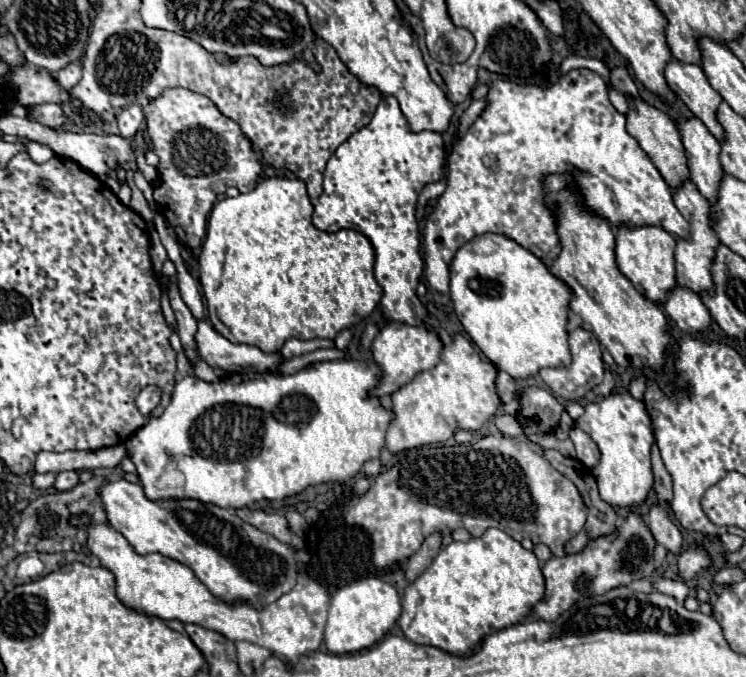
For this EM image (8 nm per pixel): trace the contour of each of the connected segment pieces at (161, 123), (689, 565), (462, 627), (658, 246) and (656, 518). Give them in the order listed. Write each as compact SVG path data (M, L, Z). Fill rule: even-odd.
M172 88L144 106L146 134L152 142L152 150L158 154L158 180L154 186L154 200L160 214L174 228L178 242L192 252L202 246L206 236L206 224L210 210L218 198L214 190L226 190L230 186L252 190L260 172L260 154L252 150L250 140L240 126L224 116L212 100L202 94ZM186 172L202 172L188 176Z
M690 548L678 556L678 576L684 582L688 582L706 566L710 566L710 558L700 548Z
M488 528L482 536L468 542L452 542L432 560L432 564L404 588L402 614L396 620L402 634L416 644L438 646L452 654L470 654L478 640L486 634L522 622L530 608L544 596L544 576L540 564L530 550L524 550L520 542L510 538L498 528Z
M618 224L616 226L616 264L618 264L620 272L634 284L634 288L652 302L664 302L670 288L676 284L674 246L676 246L676 238L670 232L666 232L664 228L658 228L658 226L632 228L630 224Z
M660 504L652 506L652 510L648 514L648 528L658 544L662 544L672 554L680 554L682 534L666 508L662 508Z

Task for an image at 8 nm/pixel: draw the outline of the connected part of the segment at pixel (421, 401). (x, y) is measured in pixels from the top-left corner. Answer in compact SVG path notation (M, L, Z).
M456 334L450 344L442 346L440 362L434 368L420 372L412 382L408 382L406 386L402 386L400 390L396 390L392 394L394 418L392 418L388 434L386 434L386 448L396 454L396 452L418 448L424 444L446 442L458 430L478 432L490 418L496 416L496 412L500 408L500 398L496 392L496 376L498 376L496 366L490 360L488 360L488 364L484 364L478 350L462 334Z

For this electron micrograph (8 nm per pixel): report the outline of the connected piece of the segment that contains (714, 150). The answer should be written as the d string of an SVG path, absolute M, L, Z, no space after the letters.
M696 116L678 118L676 128L682 138L690 180L698 186L700 194L714 202L724 170L720 166L720 142L708 132L708 128Z

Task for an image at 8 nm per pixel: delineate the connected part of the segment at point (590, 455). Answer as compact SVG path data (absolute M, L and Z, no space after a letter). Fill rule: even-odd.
M572 426L570 430L570 440L576 446L576 458L586 468L594 468L594 464L598 464L598 446L594 444L594 440L590 440L590 436L586 436L586 432L576 426Z

